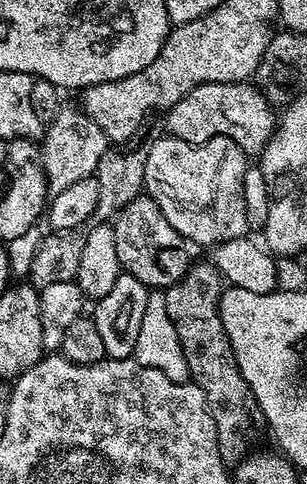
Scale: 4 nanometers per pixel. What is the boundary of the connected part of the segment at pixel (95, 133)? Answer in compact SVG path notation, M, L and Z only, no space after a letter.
M62 105L55 120L48 123L43 130L43 141L39 149L50 195L63 192L63 188L68 188L78 180L94 177L96 165L111 146L103 128L99 128L99 124L95 124L95 120L91 120L91 116L87 116L84 110L73 106Z

